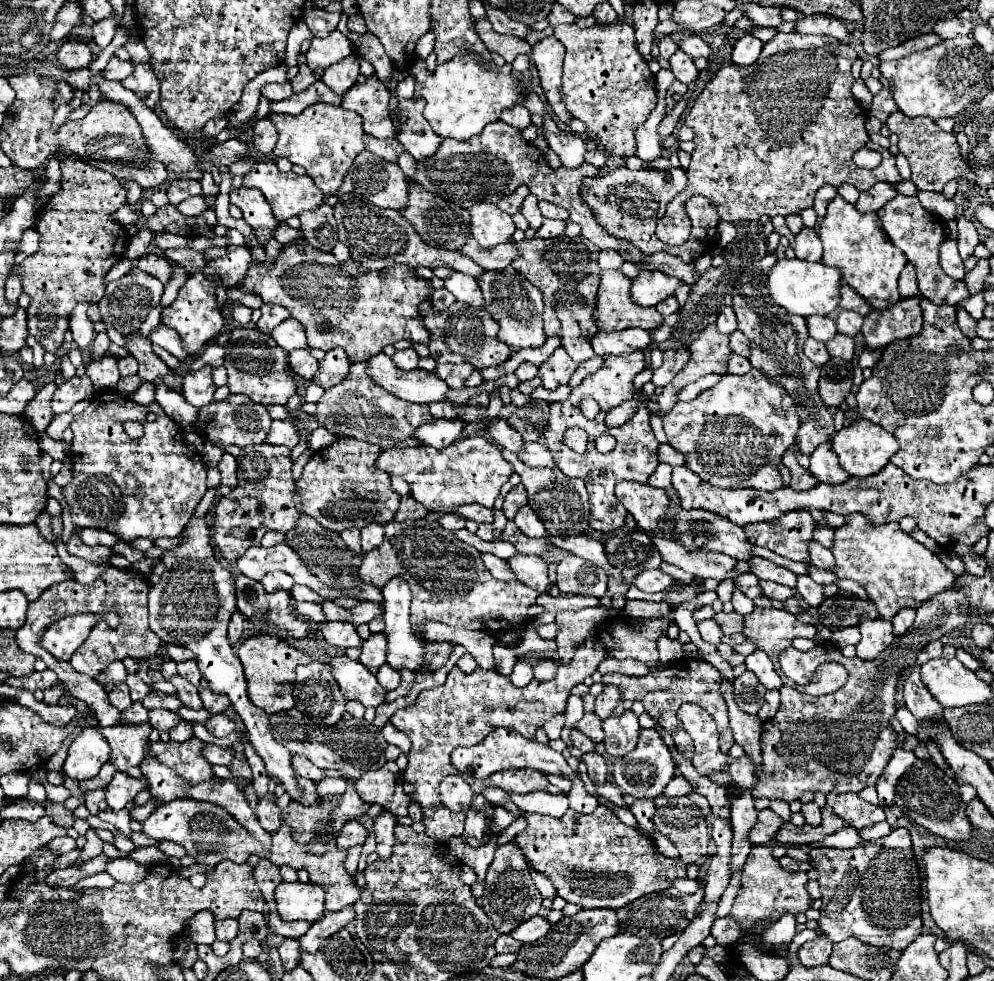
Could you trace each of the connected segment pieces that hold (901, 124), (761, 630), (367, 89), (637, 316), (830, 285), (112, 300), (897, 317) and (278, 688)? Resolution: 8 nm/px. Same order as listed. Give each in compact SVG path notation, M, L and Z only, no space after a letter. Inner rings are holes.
M896 110L888 116L886 126L892 134L898 134L897 145L900 148L900 154L904 154L908 158L910 168L912 168L912 182L916 184L918 190L942 192L946 182L956 180L956 178L964 178L972 188L978 188L976 174L972 172L972 168L964 160L960 146L956 142L956 136L952 132L940 130L930 118L916 118L914 120L914 118L904 116L900 110Z
M754 608L752 614L744 616L744 630L742 634L746 636L746 640L752 640L756 644L760 644L760 648L768 654L776 665L776 670L780 672L778 668L778 657L783 650L792 645L794 638L814 638L816 636L816 628L810 626L810 624L802 624L798 622L796 616L792 616L790 612L786 610L774 610L774 608ZM780 638L784 638L786 642L790 642L790 646L780 646Z
M368 78L364 84L352 86L342 100L344 110L352 110L364 120L364 132L374 138L396 138L396 130L388 110L390 92L376 78Z
M606 270L600 274L600 286L596 294L594 320L598 330L616 332L626 328L652 330L662 322L656 308L632 306L628 298L630 280L618 270Z
M782 258L770 270L766 288L768 288L774 304L782 306L790 314L808 318L812 314L828 316L830 312L834 312L838 308L838 300L840 300L838 286L840 286L840 282L842 282L840 270L832 270L830 266L822 266L822 262L814 264L814 262L804 262L804 260L798 260L798 258L794 258L794 260Z
M132 268L130 274L126 274L124 278L116 280L116 282L110 282L110 284L106 286L104 298L98 302L100 314L102 314L104 320L112 322L112 326L114 326L120 334L130 334L132 330L138 330L138 328L142 326L142 322L146 320L148 312L150 312L154 306L158 306L158 302L160 302L160 298L162 298L162 292L164 292L164 284L162 284L158 278L142 272L140 268Z
M922 294L912 298L902 298L882 314L874 310L864 316L862 334L868 348L880 348L898 338L910 338L922 332Z
M254 636L254 638L244 640L238 648L238 658L246 672L248 696L266 714L276 714L282 710L290 710L294 706L294 698L292 698L292 688L296 682L294 670L298 664L312 662L312 658L308 654L284 644L276 636Z

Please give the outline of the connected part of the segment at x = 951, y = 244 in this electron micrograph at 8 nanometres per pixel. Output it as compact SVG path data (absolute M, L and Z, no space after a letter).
M946 238L940 244L940 266L948 276L952 276L956 280L962 280L964 274L966 274L964 272L964 262L962 262L958 250L956 250L956 242L950 240L950 238Z

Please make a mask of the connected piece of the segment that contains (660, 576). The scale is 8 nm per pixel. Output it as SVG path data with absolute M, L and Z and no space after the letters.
M642 570L640 574L636 574L636 578L632 580L632 584L642 590L642 592L662 592L666 590L668 586L672 586L672 576L664 574L662 570Z

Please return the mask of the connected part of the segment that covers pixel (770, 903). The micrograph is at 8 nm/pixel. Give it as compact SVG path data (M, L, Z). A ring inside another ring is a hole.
M752 846L752 852L746 860L744 872L742 872L742 886L738 890L738 896L734 900L734 906L730 910L730 918L734 918L742 932L752 932L758 926L768 928L778 918L782 918L786 912L792 912L798 916L800 912L806 912L812 906L812 898L806 890L808 876L806 872L788 872L780 866L780 862L772 856L772 850L766 846Z

